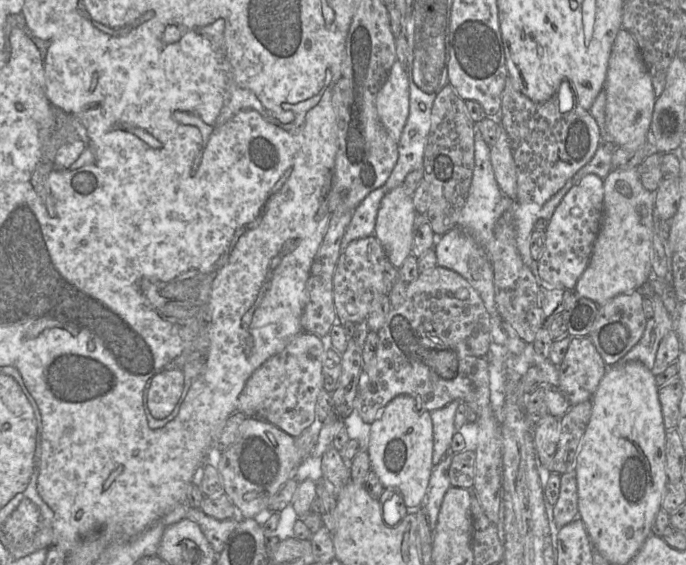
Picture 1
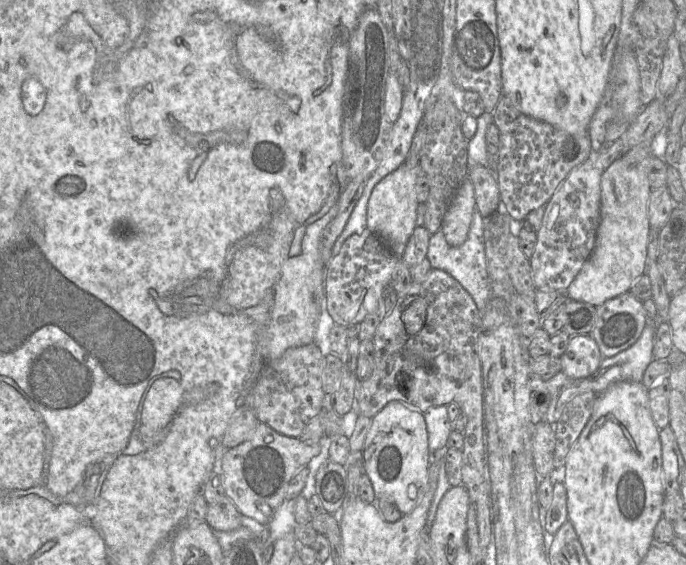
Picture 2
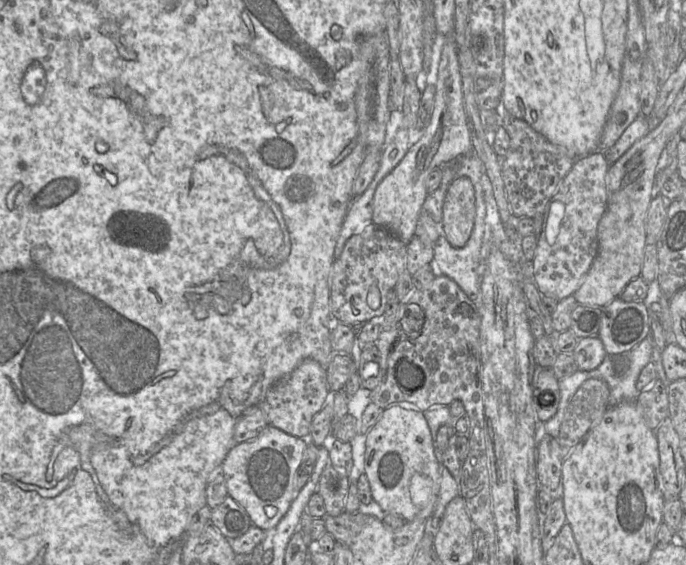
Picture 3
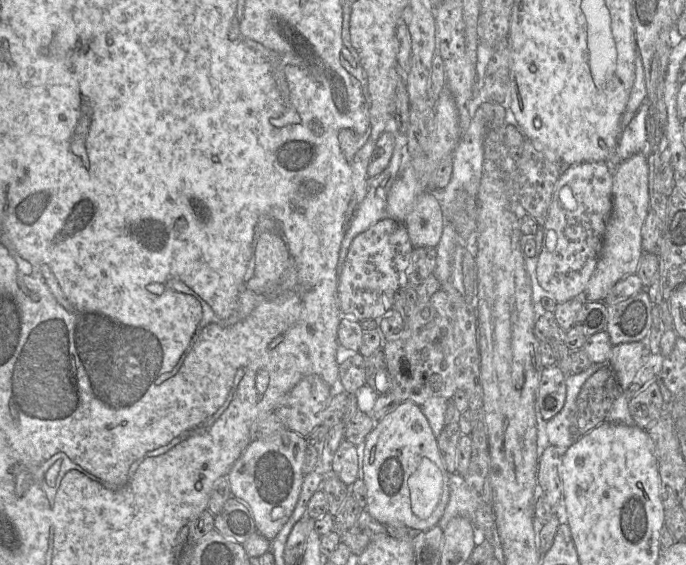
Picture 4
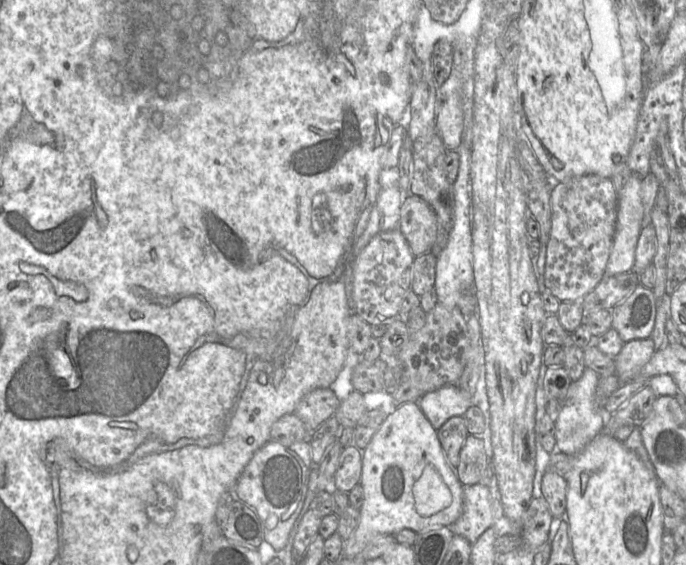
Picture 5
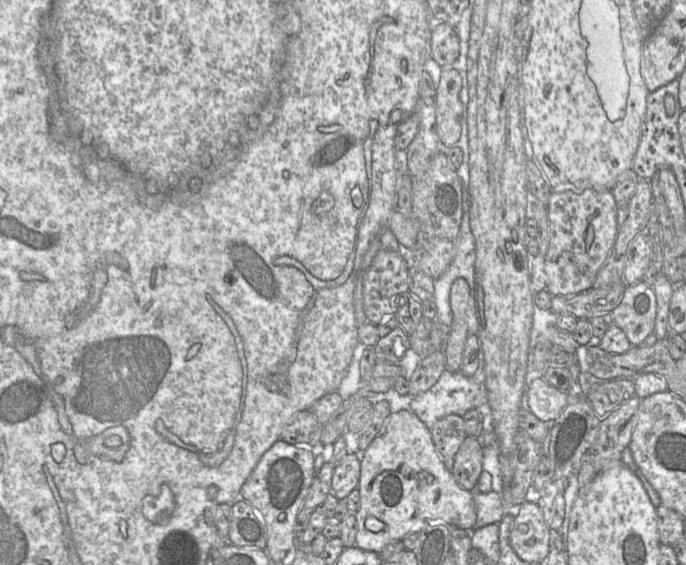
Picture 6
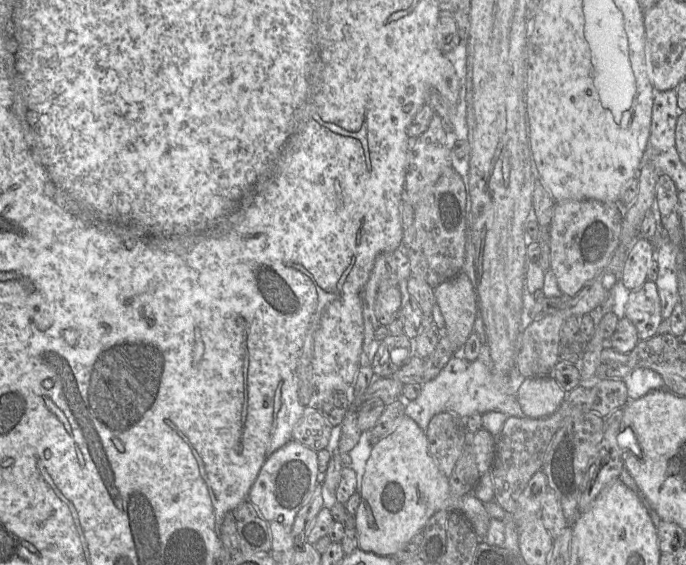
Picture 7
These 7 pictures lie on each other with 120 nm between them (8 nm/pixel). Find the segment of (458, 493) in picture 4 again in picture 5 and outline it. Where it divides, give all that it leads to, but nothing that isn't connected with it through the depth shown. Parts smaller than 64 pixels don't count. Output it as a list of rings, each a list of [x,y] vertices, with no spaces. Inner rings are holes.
[[[483,484],[463,486],[464,507],[459,519],[449,529],[465,537],[472,545],[494,524],[492,496]]]

